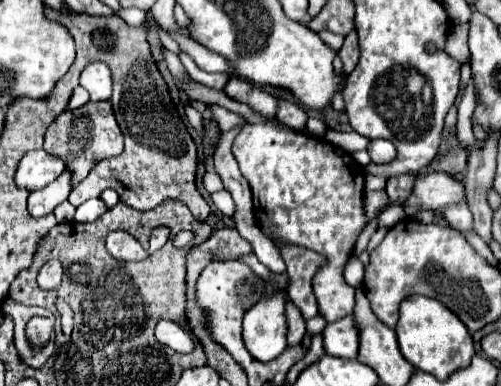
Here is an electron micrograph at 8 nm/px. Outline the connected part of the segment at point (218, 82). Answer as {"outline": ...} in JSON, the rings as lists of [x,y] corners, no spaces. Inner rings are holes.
{"outline":[[[181,50],[179,52],[179,58],[181,58],[185,70],[189,72],[189,76],[191,76],[195,82],[199,82],[199,84],[203,84],[203,86],[207,86],[207,88],[213,88],[213,90],[225,90],[225,82],[231,78],[229,74],[207,74],[207,72],[199,70],[199,68],[195,66],[195,62],[193,62],[187,54],[183,54]]]}

